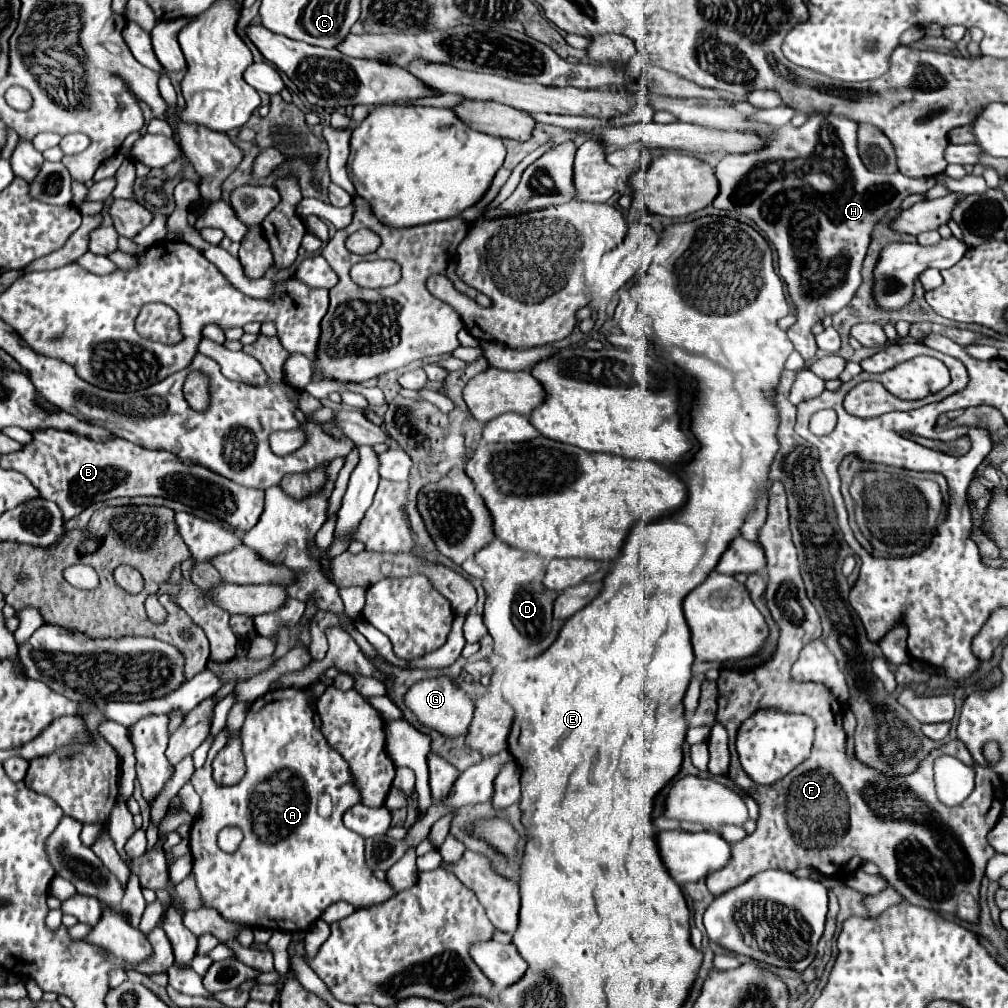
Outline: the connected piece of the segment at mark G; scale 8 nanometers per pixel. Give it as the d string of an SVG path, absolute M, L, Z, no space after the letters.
M448 675L424 679L424 681L418 681L416 685L412 685L404 695L404 705L416 715L416 719L422 725L438 731L444 737L458 737L462 733L466 733L466 729L472 721L472 713L474 713L474 703L472 703L470 695L466 691L462 691L456 685L456 681Z

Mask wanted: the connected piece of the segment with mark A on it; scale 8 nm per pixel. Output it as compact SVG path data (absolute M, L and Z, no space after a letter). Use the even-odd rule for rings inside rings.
M296 687L274 689L250 705L248 717L240 729L242 753L246 757L246 775L238 785L222 787L212 779L212 761L228 743L228 731L222 729L208 751L202 769L192 775L192 785L200 795L200 815L192 821L190 851L194 857L196 885L202 893L206 907L218 909L226 919L240 921L248 927L280 929L280 931L306 931L318 915L336 901L348 901L356 909L382 903L394 897L386 881L378 881L364 859L364 839L346 829L342 815L362 801L362 793L354 781L348 763L334 751L324 735L312 723L308 707L308 691ZM320 795L330 797L328 813L320 813ZM224 827L240 827L244 839L236 853L222 853L216 845L216 835Z

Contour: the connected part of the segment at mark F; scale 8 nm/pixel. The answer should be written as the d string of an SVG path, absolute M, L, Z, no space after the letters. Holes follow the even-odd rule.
M776 481L768 491L768 517L758 539L768 567L766 605L780 627L778 647L772 659L760 667L742 673L730 669L720 671L716 717L730 735L728 777L742 787L744 793L748 787L748 795L762 809L762 817L758 815L754 833L746 835L742 841L730 843L732 857L728 865L708 875L706 887L712 895L720 895L770 867L782 871L812 867L828 877L846 877L846 873L860 867L860 861L872 861L880 867L880 875L884 875L908 903L952 913L968 923L978 923L980 881L988 859L996 853L986 835L1002 815L1006 799L1004 783L990 767L980 767L958 739L934 749L918 765L914 775L908 777L884 777L878 775L878 771L862 767L856 759L846 757L842 705L822 683L790 681L790 667L796 661L798 651L820 637L820 617L806 597L788 523L784 485ZM760 709L802 713L810 715L816 723L810 757L774 785L756 785L740 767L734 745L740 725ZM946 753L968 755L968 765L976 771L976 789L956 807L946 807L934 793L932 763L938 755Z

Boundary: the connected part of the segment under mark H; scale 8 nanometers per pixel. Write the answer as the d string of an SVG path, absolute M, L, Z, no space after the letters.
M812 111L808 113L808 119L802 127L784 125L778 139L768 143L764 149L742 155L726 155L716 167L720 191L712 205L716 209L728 211L732 211L734 205L738 213L750 217L760 227L760 231L768 237L778 253L778 273L788 287L790 303L796 313L796 323L786 333L794 343L794 349L804 357L804 361L814 359L818 351L812 327L824 317L844 309L862 285L862 263L870 245L872 227L886 211L900 207L904 197L912 193L926 193L936 183L934 177L914 179L902 173L870 173L860 161L856 149L856 129L858 125L844 115Z

